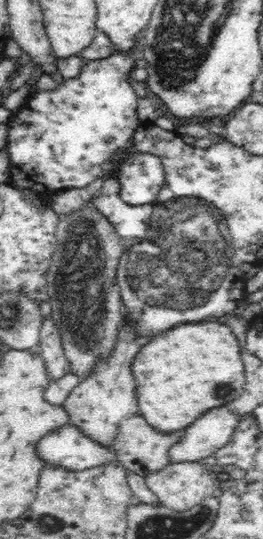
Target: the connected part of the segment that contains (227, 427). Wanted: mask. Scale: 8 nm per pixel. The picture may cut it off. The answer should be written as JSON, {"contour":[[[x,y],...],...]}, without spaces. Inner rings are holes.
{"contour":[[[228,406],[212,408],[195,420],[191,426],[180,432],[182,438],[178,444],[169,448],[168,456],[172,458],[172,463],[197,462],[206,459],[232,440],[232,434],[236,432],[241,420],[242,416],[234,414],[234,411],[230,411]]]}

